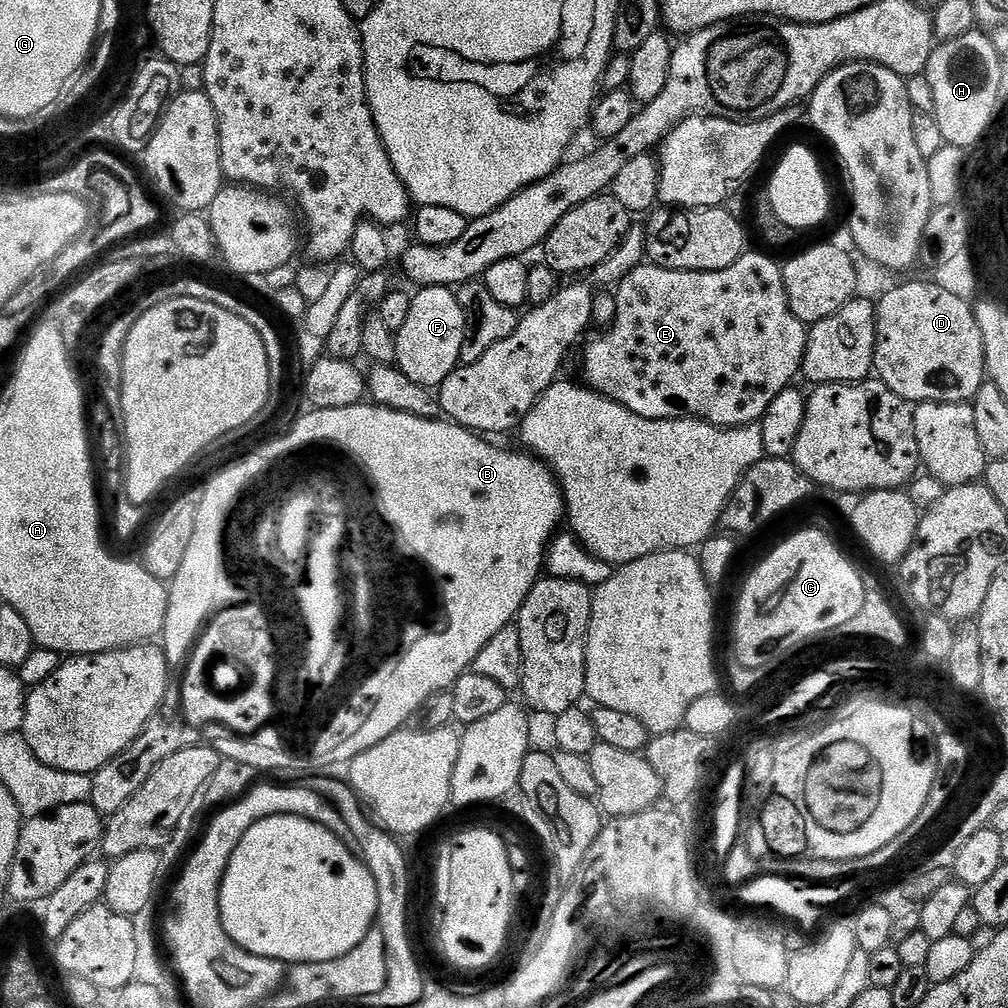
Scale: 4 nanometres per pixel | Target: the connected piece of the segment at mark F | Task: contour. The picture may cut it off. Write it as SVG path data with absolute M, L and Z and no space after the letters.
M451 287L420 288L413 295L410 306L410 318L396 332L395 367L410 378L433 390L439 389L450 373L460 364L460 355L464 345L464 334L468 323L460 305L459 295Z

